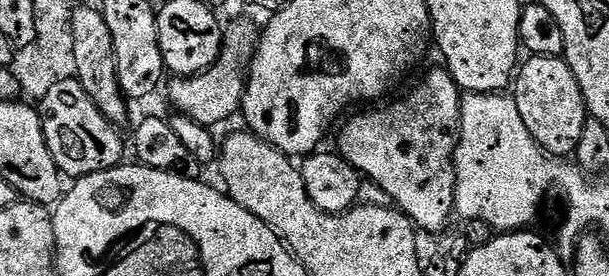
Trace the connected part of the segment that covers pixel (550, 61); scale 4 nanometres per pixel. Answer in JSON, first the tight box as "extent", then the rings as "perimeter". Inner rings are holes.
{"extent":[512,56,588,158],"perimeter":[[[527,56],[512,81],[512,96],[528,127],[528,135],[552,157],[569,158],[575,152],[588,116],[580,83],[562,57]]]}

